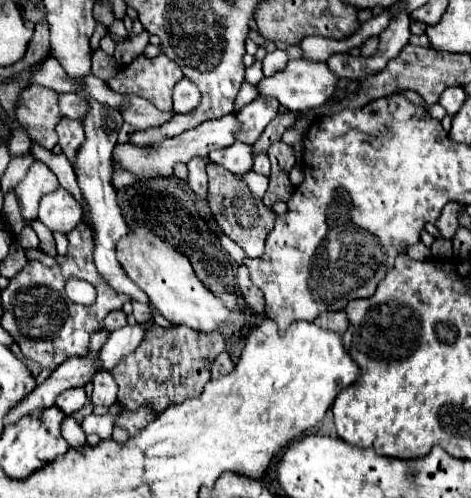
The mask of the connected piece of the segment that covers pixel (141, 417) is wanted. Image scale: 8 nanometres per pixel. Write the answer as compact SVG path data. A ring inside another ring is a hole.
M140 408L136 412L130 412L130 410L124 410L122 416L116 420L118 426L126 428L130 434L136 434L138 430L142 430L146 424L150 424L152 420L156 418L156 414L152 412L152 408Z

